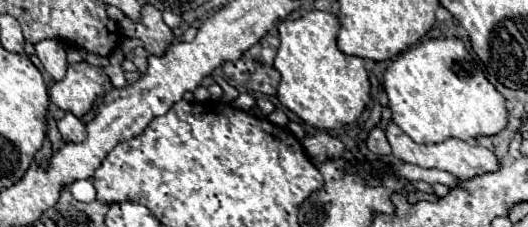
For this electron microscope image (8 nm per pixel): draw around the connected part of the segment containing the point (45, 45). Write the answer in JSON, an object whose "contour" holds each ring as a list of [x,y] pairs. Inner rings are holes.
{"contour":[[[45,39],[35,45],[35,51],[37,51],[37,57],[41,59],[45,71],[55,81],[61,81],[65,77],[65,69],[67,69],[67,53],[65,53],[65,47],[61,45],[61,41]]]}

